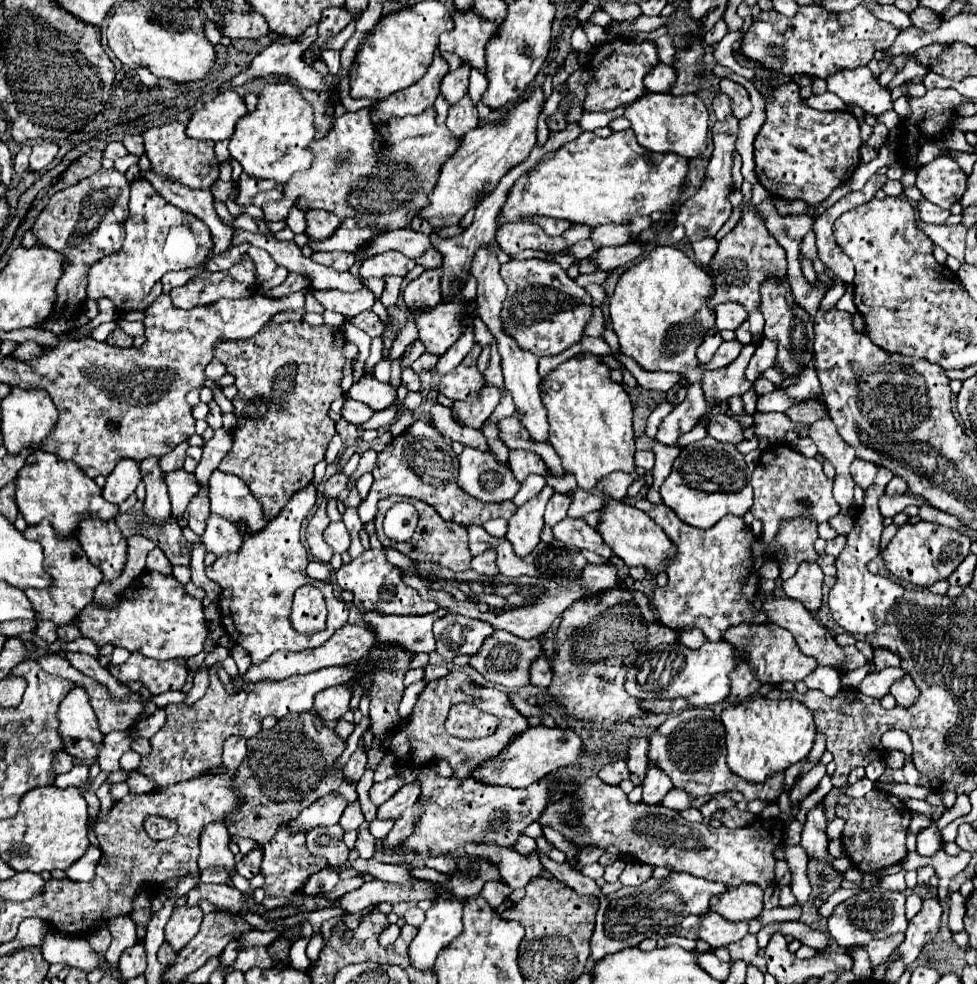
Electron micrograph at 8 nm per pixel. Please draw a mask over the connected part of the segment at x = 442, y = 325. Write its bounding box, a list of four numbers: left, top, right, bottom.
[416,303,460,355]

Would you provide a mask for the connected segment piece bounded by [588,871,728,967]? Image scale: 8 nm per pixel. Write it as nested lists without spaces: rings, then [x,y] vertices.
[[[670,871],[666,879],[648,879],[638,887],[622,887],[616,893],[596,895],[600,899],[600,909],[596,913],[596,929],[590,939],[590,959],[592,967],[604,955],[612,955],[624,947],[634,947],[644,941],[644,931],[652,927],[676,927],[688,915],[706,915],[710,911],[710,899],[724,893],[728,887],[724,883],[694,877],[684,871]]]

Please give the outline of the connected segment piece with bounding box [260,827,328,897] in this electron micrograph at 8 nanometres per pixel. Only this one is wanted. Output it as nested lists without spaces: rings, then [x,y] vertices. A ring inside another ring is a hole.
[[[282,827],[276,833],[276,839],[272,839],[272,843],[268,843],[268,847],[264,847],[264,861],[262,861],[260,873],[266,877],[266,881],[264,881],[262,889],[266,891],[266,895],[286,897],[286,895],[294,893],[296,889],[300,889],[310,875],[318,873],[326,865],[328,865],[326,859],[310,855],[306,847],[306,835],[292,835],[292,831],[288,831],[288,827]]]

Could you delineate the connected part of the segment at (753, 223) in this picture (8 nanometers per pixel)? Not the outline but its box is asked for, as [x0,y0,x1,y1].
[712,181,786,312]

